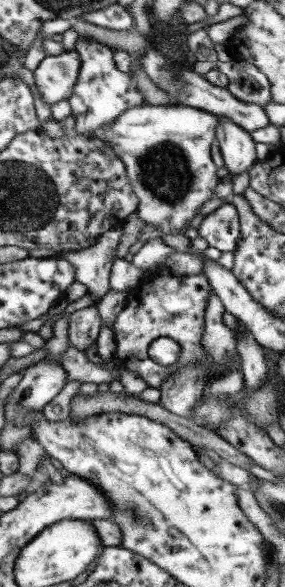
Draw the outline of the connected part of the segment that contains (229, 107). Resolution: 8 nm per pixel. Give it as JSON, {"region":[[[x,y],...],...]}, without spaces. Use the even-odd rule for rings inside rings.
{"region":[[[152,47],[144,50],[140,63],[142,63],[142,71],[148,75],[152,83],[169,96],[175,96],[181,102],[181,105],[208,112],[216,117],[224,116],[248,132],[252,132],[256,128],[269,126],[268,118],[263,108],[256,104],[248,104],[237,100],[228,90],[209,84],[200,74],[195,74],[193,71],[180,73],[172,69],[169,63],[164,58],[161,58]]]}

